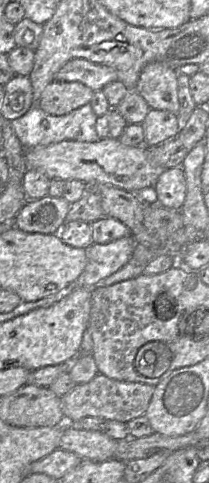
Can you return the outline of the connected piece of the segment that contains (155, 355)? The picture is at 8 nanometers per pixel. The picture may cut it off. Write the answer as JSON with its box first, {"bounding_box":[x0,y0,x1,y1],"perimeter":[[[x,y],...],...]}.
{"bounding_box":[135,341,173,378],"perimeter":[[[151,341],[138,350],[135,369],[143,376],[155,378],[163,374],[173,361],[171,349],[162,341]]]}

